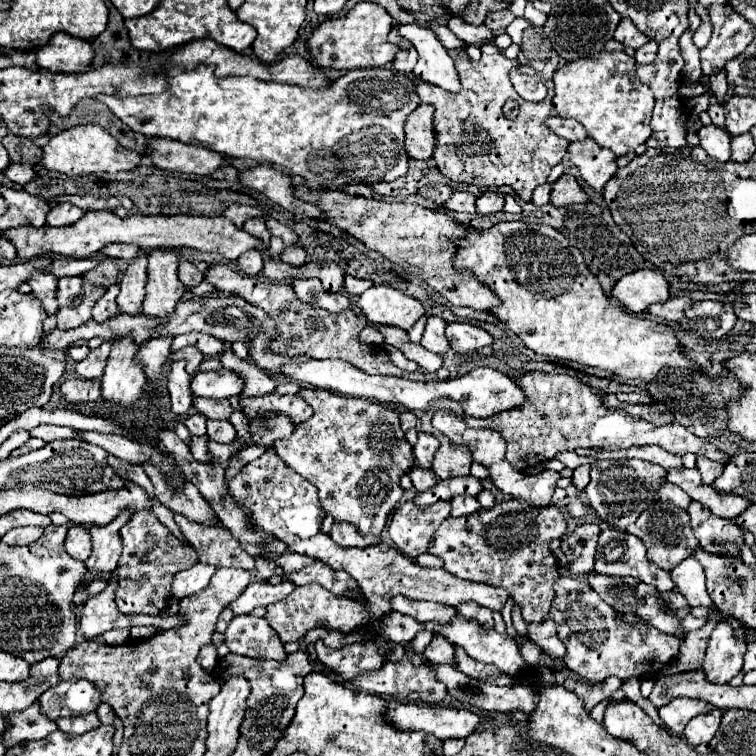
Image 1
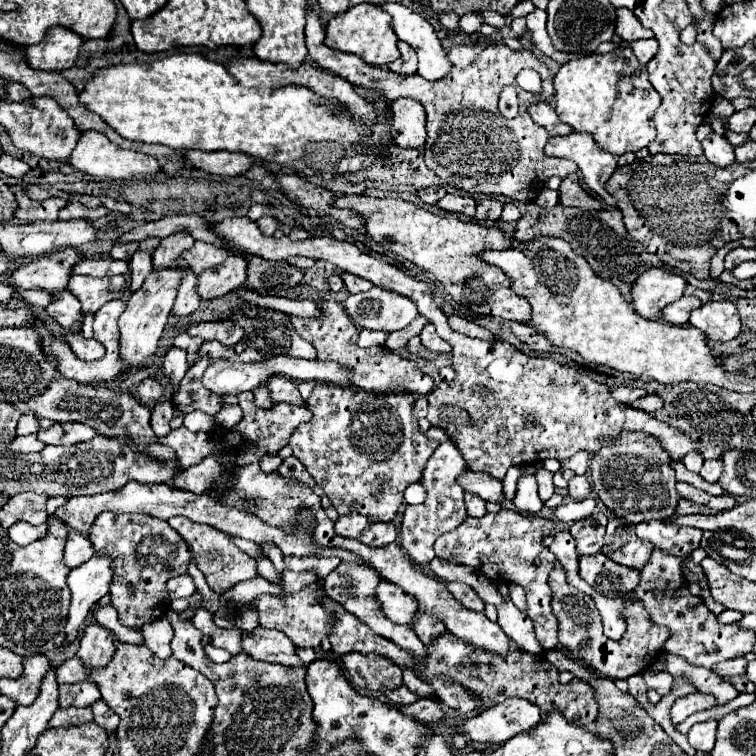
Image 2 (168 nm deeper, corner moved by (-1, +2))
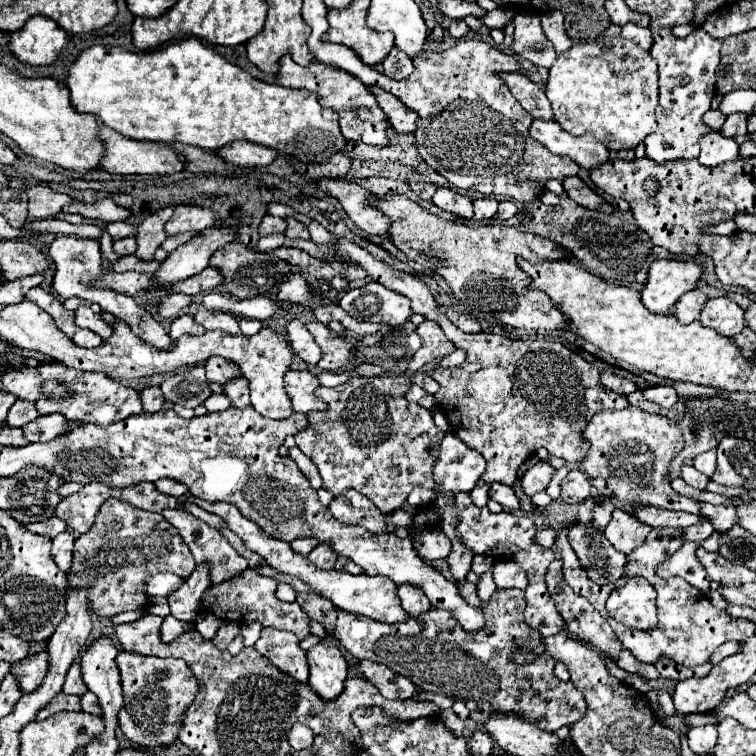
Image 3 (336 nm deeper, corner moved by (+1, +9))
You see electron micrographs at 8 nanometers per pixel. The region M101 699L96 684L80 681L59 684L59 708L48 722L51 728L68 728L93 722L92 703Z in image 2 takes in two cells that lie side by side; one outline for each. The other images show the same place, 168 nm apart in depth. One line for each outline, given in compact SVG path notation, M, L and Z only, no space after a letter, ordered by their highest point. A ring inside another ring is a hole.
M80 681L72 684L59 684L59 707L92 707L92 703L101 699L101 692L96 684Z
M59 707L50 718L48 726L51 728L68 728L79 724L87 724L88 722L93 722L91 707Z

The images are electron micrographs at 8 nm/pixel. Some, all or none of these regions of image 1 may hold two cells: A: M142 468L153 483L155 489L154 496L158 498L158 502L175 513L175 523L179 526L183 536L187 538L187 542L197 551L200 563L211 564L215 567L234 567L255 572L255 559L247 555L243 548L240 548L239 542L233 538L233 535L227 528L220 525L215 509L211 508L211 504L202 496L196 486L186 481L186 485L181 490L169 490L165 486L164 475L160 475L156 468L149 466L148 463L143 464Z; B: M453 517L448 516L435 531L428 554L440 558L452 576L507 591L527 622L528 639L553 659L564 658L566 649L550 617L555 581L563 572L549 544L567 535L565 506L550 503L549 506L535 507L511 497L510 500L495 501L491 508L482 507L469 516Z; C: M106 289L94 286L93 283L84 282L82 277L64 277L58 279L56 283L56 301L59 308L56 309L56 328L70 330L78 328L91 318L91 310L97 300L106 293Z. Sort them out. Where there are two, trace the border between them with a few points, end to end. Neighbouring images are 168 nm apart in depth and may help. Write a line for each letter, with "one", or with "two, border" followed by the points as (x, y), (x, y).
A: two, border (175, 514), (182, 514), (188, 519), (205, 525), (219, 525)
B: one
C: one

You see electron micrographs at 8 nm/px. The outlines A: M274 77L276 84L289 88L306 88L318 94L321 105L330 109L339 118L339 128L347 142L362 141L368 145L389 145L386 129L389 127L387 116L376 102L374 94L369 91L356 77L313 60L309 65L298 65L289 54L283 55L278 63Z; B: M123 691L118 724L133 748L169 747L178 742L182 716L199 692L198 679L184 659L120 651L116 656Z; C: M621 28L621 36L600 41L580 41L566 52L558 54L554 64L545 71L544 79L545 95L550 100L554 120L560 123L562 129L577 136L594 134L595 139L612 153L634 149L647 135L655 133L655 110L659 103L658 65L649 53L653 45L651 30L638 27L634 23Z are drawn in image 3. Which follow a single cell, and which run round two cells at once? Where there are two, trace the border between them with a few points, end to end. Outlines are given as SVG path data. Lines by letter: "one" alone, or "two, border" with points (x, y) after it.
A: one
B: one
C: two, border (620, 36), (630, 39), (648, 50)

